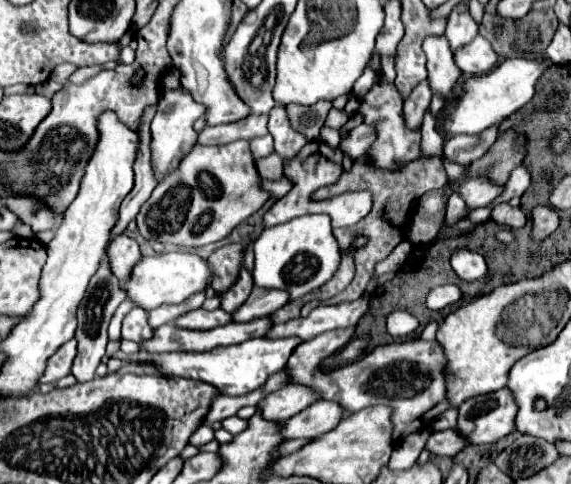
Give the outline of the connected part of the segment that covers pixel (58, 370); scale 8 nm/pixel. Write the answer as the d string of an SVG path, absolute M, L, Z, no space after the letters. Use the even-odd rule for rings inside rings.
M69 340L67 344L63 344L51 358L49 358L49 364L47 364L47 370L45 374L41 376L39 382L55 382L67 374L71 374L71 364L73 364L73 358L77 354L77 340Z

